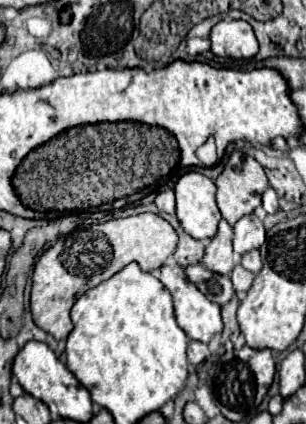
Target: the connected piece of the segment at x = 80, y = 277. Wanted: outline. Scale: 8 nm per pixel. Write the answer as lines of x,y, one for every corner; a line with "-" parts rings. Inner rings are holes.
140,213
134,217
117,218
86,229
74,229
60,237
34,265
30,311
34,323
54,339
66,339
72,331
70,309
88,289
110,279
114,273
136,261
142,271
160,269
176,249
178,235
172,225
156,213

